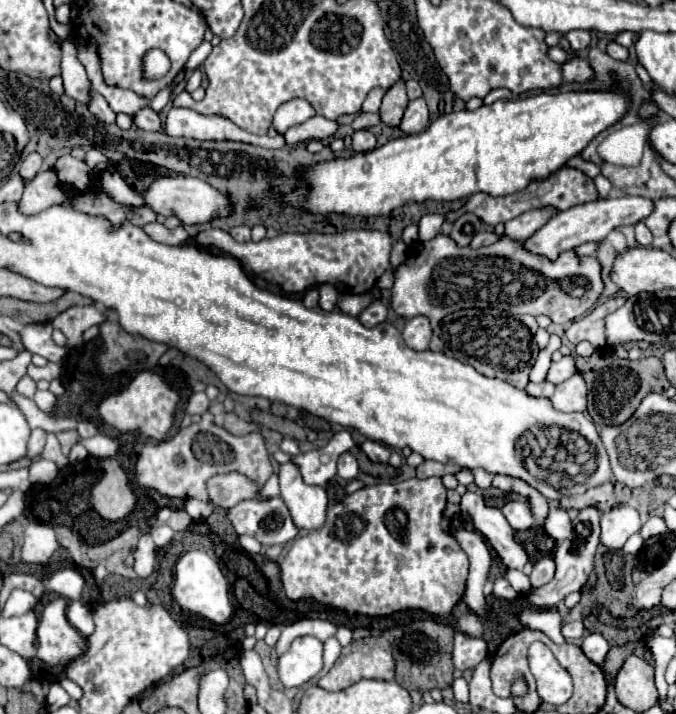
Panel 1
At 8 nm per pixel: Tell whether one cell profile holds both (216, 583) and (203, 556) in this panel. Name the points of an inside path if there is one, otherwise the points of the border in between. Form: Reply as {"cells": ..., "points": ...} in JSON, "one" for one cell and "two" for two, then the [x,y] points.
{"cells":"one","points":[[202,572]]}

